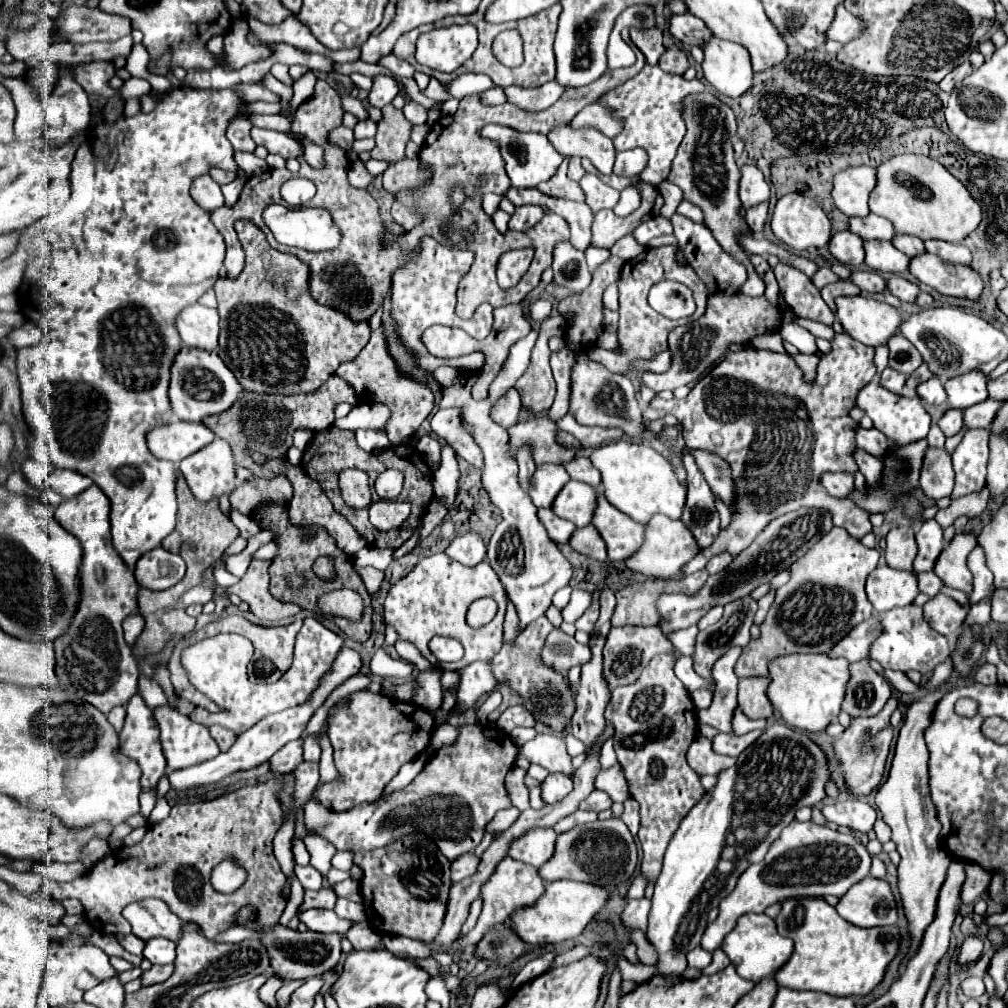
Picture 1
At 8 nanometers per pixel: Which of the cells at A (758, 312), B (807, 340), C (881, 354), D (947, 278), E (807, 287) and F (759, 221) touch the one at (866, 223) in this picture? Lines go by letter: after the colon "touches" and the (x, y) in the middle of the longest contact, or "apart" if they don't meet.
A: apart
B: apart
C: apart
D: apart
E: apart
F: apart

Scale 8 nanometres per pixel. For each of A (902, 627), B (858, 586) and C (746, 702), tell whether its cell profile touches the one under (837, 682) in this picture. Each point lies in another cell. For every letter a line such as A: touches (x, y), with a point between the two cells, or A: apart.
A: apart
B: touches (774, 659)
C: touches (768, 696)

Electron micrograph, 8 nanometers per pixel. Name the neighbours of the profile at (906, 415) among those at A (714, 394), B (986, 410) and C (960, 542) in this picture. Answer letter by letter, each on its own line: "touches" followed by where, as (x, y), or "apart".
A: touches (857, 392)
B: apart
C: apart

